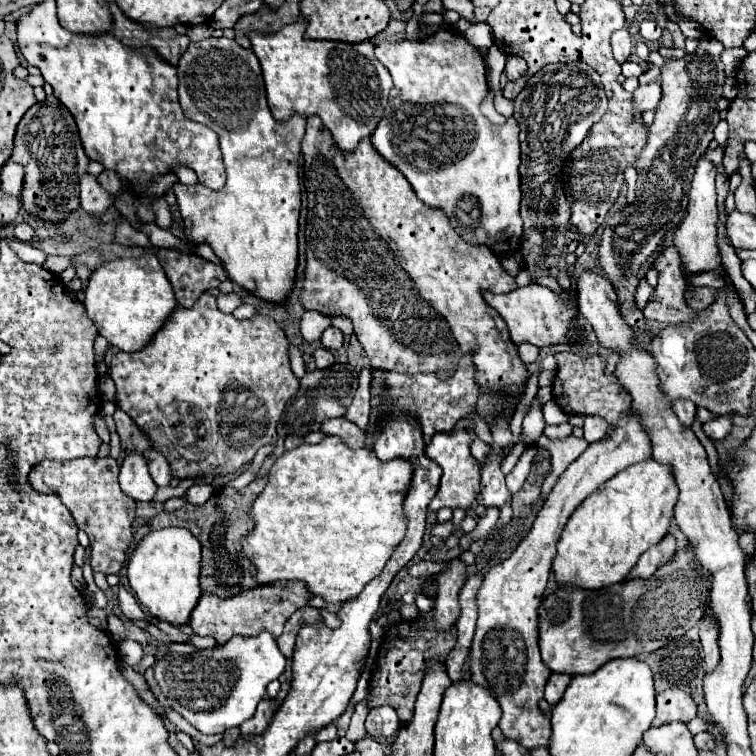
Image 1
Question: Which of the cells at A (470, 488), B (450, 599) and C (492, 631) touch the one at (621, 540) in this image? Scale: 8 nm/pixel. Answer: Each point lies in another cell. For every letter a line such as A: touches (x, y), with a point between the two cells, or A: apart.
A: apart
B: apart
C: touches (585, 499)

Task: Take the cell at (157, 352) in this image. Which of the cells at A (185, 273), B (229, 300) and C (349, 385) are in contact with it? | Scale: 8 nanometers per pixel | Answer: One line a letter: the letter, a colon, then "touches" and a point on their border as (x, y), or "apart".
A: touches (194, 303)
B: touches (219, 308)
C: touches (284, 408)

